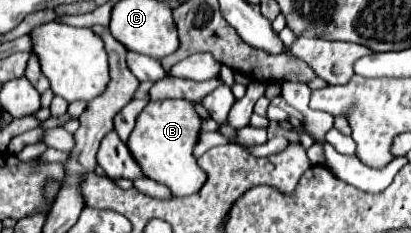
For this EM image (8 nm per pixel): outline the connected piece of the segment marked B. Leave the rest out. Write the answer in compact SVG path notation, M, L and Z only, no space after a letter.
M184 99L150 101L136 119L136 127L132 131L132 137L128 139L128 147L146 177L168 185L174 195L184 197L194 193L194 183L206 181L206 173L200 169L194 157L194 147L198 145L200 131L202 117L196 111L196 103Z

